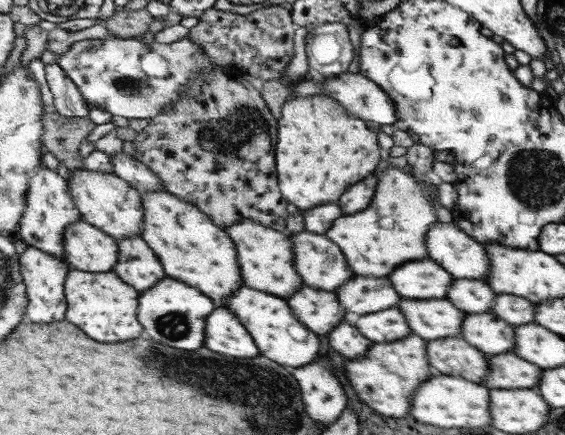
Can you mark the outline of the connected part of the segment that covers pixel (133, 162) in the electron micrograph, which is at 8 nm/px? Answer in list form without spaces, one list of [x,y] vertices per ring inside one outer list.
[[[126,153],[111,155],[113,173],[131,183],[141,193],[164,191],[159,175],[152,172],[142,161]]]

